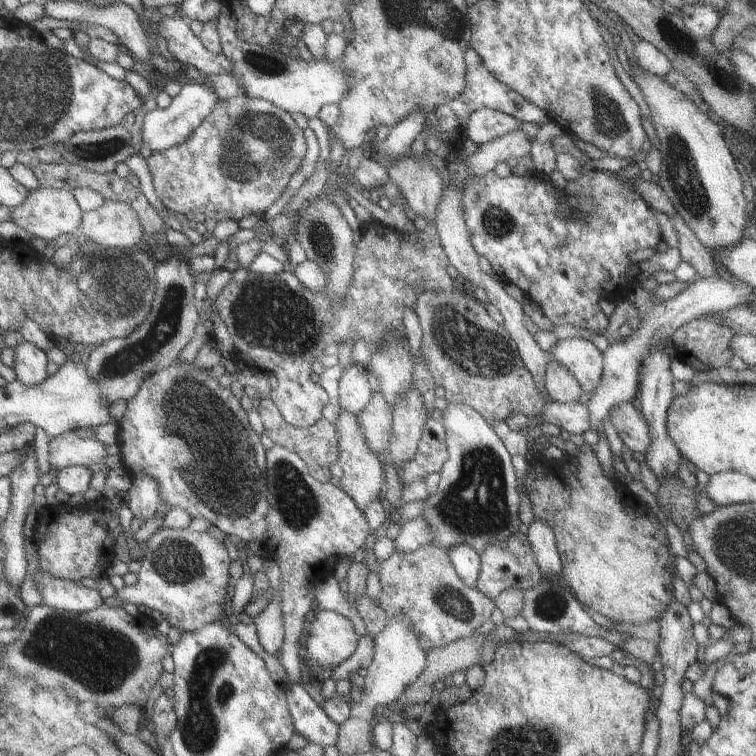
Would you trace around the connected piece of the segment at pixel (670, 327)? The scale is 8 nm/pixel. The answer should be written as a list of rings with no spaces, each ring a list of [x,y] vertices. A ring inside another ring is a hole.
[[[716,272],[710,276],[703,275],[693,279],[673,299],[664,302],[658,300],[656,292],[653,294],[642,292],[638,284],[635,284],[633,294],[628,300],[637,308],[641,324],[629,336],[623,338],[622,342],[618,338],[615,344],[608,345],[602,351],[601,377],[585,404],[589,429],[597,433],[597,426],[602,426],[601,421],[609,415],[615,404],[626,402],[637,395],[638,369],[651,347],[663,339],[673,338],[676,329],[692,319],[726,312],[735,306],[748,304],[751,295],[752,287],[748,283],[738,280],[727,272],[725,274]]]

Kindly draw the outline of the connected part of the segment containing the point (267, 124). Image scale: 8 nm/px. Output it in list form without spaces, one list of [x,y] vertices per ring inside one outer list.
[[[246,95],[220,99],[214,110],[184,141],[170,148],[153,151],[145,160],[157,199],[171,213],[201,213],[214,221],[240,221],[265,213],[287,187],[291,175],[306,154],[303,132],[291,119],[291,113],[272,103]]]

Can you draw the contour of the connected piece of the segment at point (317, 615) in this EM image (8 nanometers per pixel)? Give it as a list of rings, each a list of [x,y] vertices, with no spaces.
[[[313,606],[312,611],[304,620],[300,645],[303,646],[303,652],[307,654],[307,658],[312,660],[319,669],[333,669],[348,659],[354,652],[359,640],[357,631],[356,625],[347,618],[334,611]]]

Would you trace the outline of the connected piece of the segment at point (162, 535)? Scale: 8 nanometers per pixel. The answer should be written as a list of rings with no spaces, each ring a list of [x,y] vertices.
[[[157,529],[146,542],[140,558],[141,568],[133,586],[123,586],[114,593],[120,603],[132,603],[143,611],[157,610],[169,625],[185,633],[219,621],[227,583],[229,556],[224,541],[219,542],[206,532],[185,529]]]

